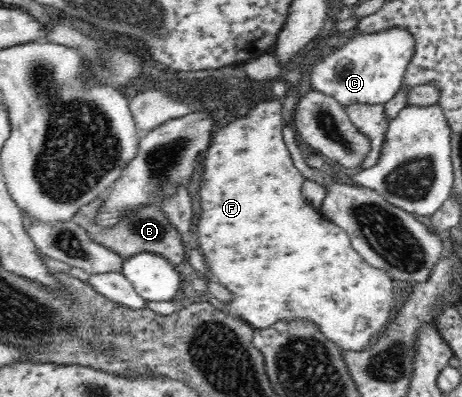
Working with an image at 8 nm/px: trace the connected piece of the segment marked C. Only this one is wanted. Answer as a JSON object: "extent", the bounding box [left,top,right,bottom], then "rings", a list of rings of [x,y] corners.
{"extent":[309,29,414,106],"rings":[[[388,29],[371,35],[356,33],[340,50],[313,66],[309,82],[314,90],[334,97],[342,106],[385,105],[399,93],[412,52],[414,39],[406,29]]]}

